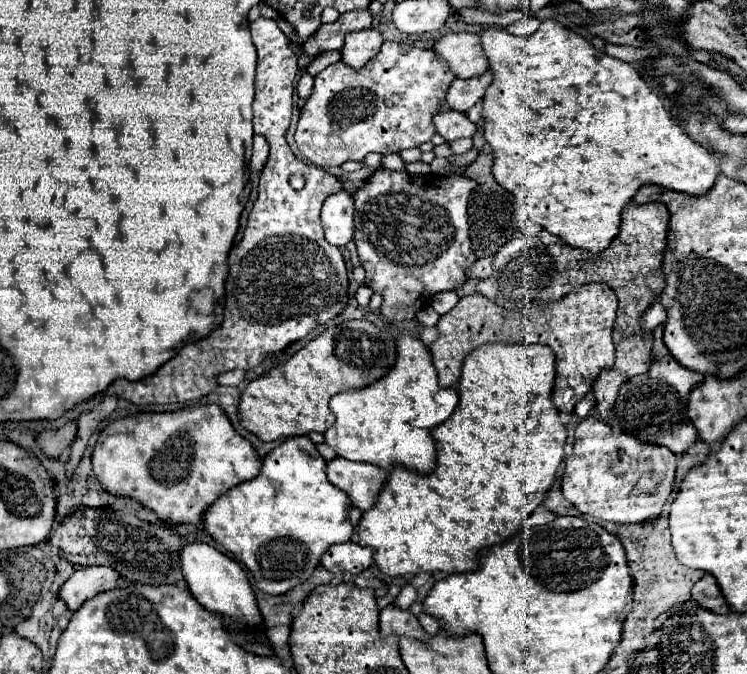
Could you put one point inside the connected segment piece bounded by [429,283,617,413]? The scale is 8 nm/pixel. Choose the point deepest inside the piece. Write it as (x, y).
(578, 327)

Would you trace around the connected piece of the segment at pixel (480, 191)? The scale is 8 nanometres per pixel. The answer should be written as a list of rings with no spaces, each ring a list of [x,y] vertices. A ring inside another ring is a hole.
[[[481,153],[463,173],[449,173],[449,175],[463,175],[473,181],[477,181],[477,189],[473,193],[471,205],[469,205],[469,221],[471,221],[471,241],[477,257],[485,257],[491,253],[497,253],[499,247],[503,247],[513,231],[517,229],[517,215],[515,215],[515,199],[509,191],[505,191],[491,175],[491,165],[493,165],[493,155]],[[489,243],[489,245],[487,245]]]

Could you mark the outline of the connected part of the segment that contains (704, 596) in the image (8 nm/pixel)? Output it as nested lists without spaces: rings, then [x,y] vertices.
[[[705,573],[705,575],[697,581],[697,585],[693,585],[691,595],[693,595],[693,599],[695,599],[701,607],[705,607],[705,609],[709,609],[709,611],[729,613],[729,605],[727,605],[727,601],[725,601],[725,597],[721,595],[721,589],[719,589],[717,581],[715,581],[709,573]]]

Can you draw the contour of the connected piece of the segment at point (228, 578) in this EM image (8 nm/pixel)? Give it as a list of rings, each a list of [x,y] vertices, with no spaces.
[[[199,539],[189,545],[183,545],[179,549],[179,557],[181,557],[183,577],[189,585],[189,591],[193,593],[193,597],[205,609],[221,613],[225,617],[225,623],[229,625],[229,629],[245,627],[245,625],[251,625],[251,627],[261,625],[261,615],[259,615],[259,609],[255,603],[253,589],[239,563],[235,563],[233,559],[229,559],[227,555],[223,555],[221,551],[217,551],[215,547],[211,547],[205,541],[199,541]]]

